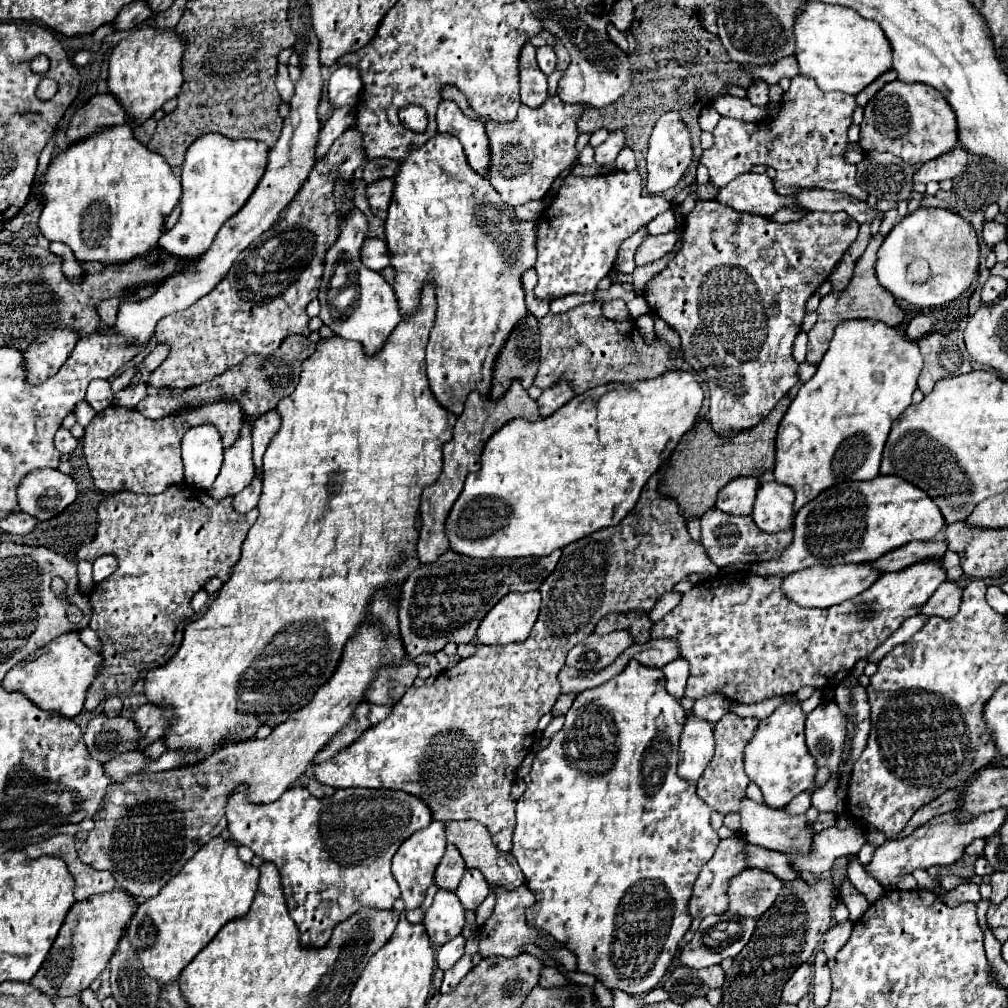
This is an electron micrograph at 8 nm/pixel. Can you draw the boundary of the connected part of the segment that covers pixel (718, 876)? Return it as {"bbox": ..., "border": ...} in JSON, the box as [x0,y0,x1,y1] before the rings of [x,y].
{"bbox":[690,835,748,917],"border":[[[734,835],[728,839],[722,839],[714,857],[702,867],[696,883],[694,883],[694,893],[690,899],[690,915],[696,917],[708,917],[714,913],[724,913],[728,909],[728,883],[730,879],[734,879],[736,875],[740,875],[740,871],[748,869],[748,861],[746,861],[746,841],[742,835]]]}

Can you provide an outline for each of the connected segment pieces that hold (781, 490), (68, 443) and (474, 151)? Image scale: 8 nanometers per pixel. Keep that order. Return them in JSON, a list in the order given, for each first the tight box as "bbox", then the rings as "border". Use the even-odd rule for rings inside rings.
[{"bbox":[752,481,794,533],"border":[[[762,481],[758,485],[752,519],[766,533],[788,531],[794,519],[794,491],[776,481]]]},{"bbox":[54,427,78,455],"border":[[[64,427],[58,429],[54,443],[56,443],[56,449],[58,449],[62,455],[72,455],[74,449],[78,447],[78,439],[74,439],[72,433],[70,433],[68,429],[64,429]]]},{"bbox":[436,101,490,179],"border":[[[454,101],[440,103],[436,121],[438,121],[440,133],[450,133],[460,139],[468,165],[472,167],[472,171],[476,171],[486,179],[488,163],[490,163],[486,125],[480,119],[468,119]]]}]

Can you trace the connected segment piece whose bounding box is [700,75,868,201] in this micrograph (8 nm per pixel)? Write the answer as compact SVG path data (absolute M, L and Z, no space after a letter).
M798 75L782 95L778 115L756 123L722 117L714 129L714 147L702 153L700 163L708 167L710 181L716 187L726 187L740 173L748 173L752 165L762 163L776 169L774 187L778 195L790 197L802 189L830 189L866 201L868 193L856 183L856 165L844 159L848 147L846 133L852 125L854 109L856 99L852 95L824 93L814 79Z

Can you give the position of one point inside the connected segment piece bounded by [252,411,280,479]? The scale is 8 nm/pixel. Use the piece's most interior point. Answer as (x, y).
(265, 426)

